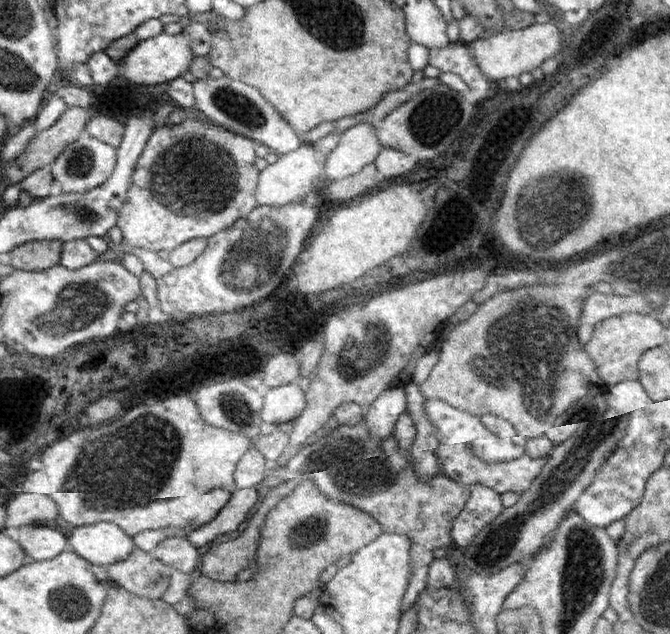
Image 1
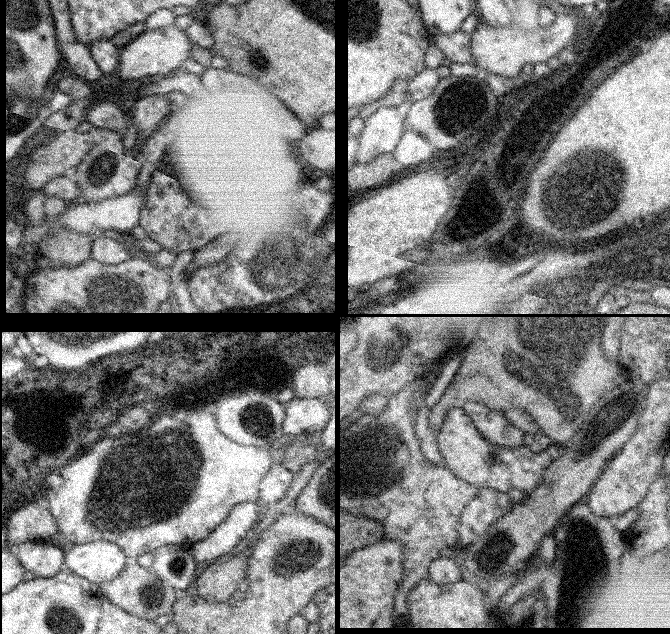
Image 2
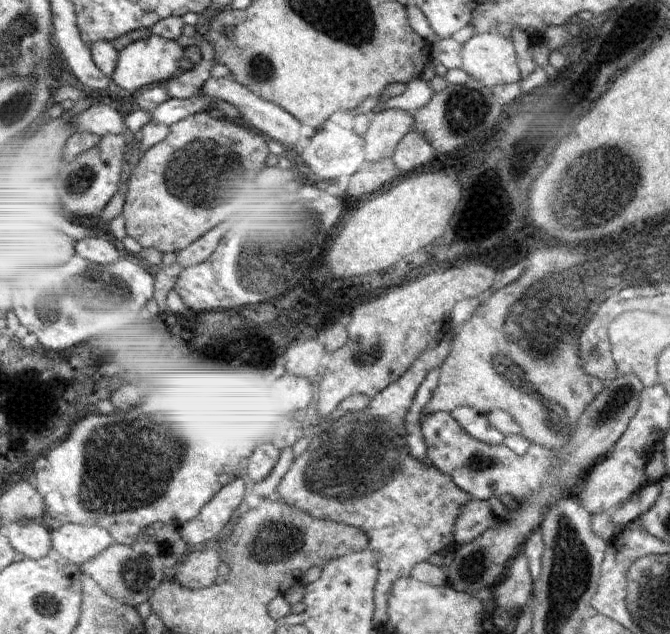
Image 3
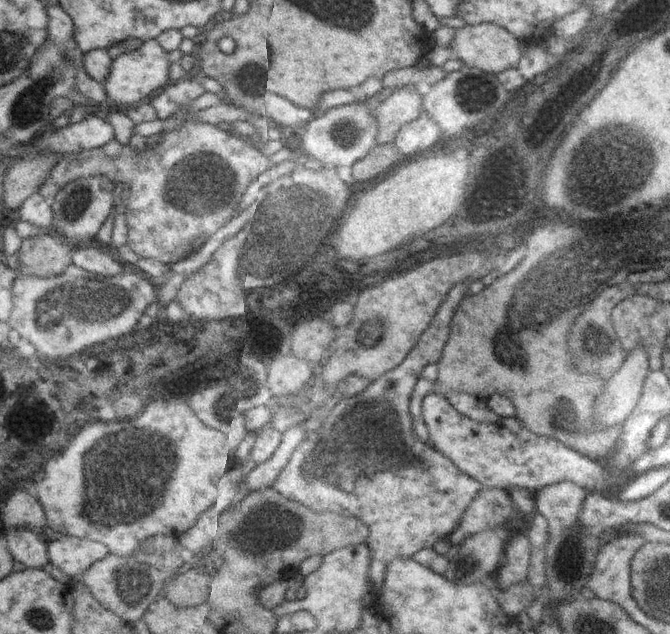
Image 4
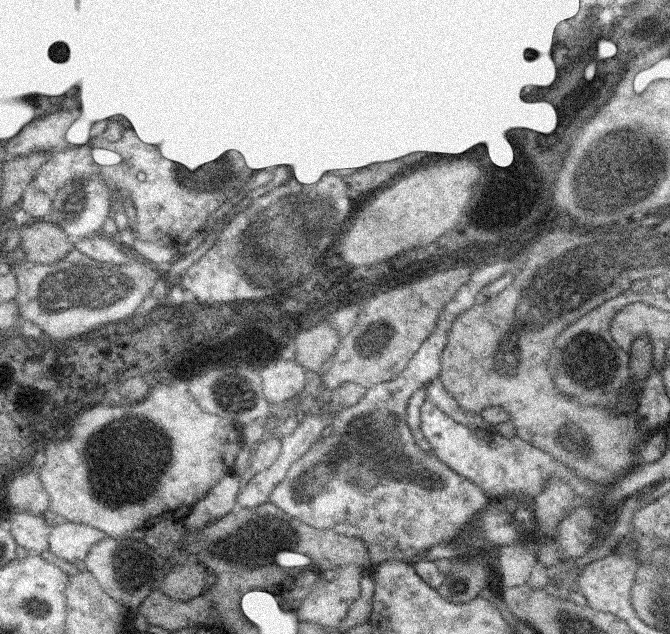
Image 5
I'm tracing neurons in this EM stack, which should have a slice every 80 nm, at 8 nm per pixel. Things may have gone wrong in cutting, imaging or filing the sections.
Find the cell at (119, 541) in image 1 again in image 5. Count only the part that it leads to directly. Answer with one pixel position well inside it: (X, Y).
(71, 542)

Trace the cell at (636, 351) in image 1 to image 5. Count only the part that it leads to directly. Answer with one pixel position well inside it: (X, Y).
(639, 319)

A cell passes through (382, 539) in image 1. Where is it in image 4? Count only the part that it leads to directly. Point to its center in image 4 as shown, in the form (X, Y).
(335, 593)

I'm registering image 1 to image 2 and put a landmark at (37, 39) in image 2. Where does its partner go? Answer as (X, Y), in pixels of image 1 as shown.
(29, 47)

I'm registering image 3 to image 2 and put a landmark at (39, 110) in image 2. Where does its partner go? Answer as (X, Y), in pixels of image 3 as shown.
(44, 117)

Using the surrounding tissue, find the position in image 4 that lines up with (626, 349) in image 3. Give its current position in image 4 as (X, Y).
(628, 336)

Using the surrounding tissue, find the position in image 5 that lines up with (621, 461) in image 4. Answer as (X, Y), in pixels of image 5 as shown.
(619, 474)

